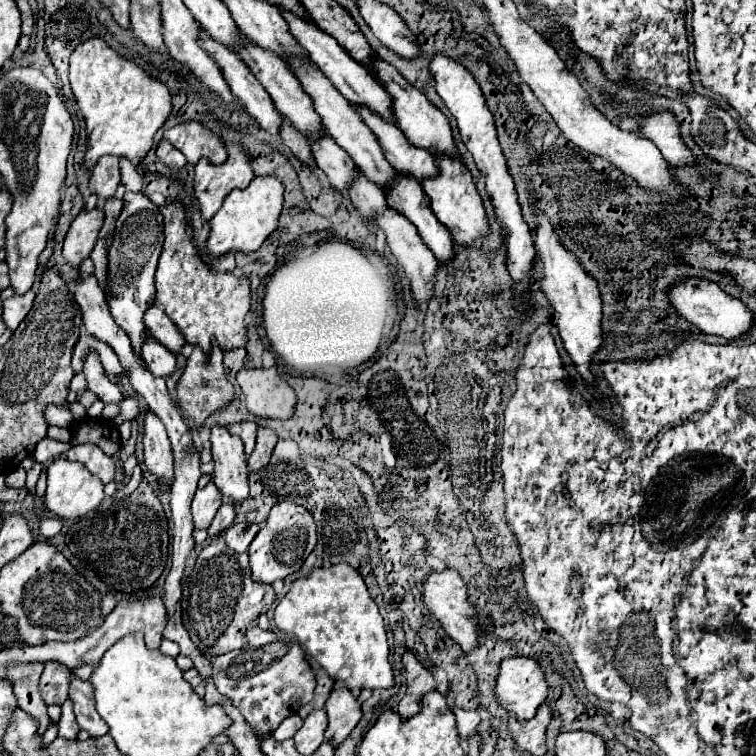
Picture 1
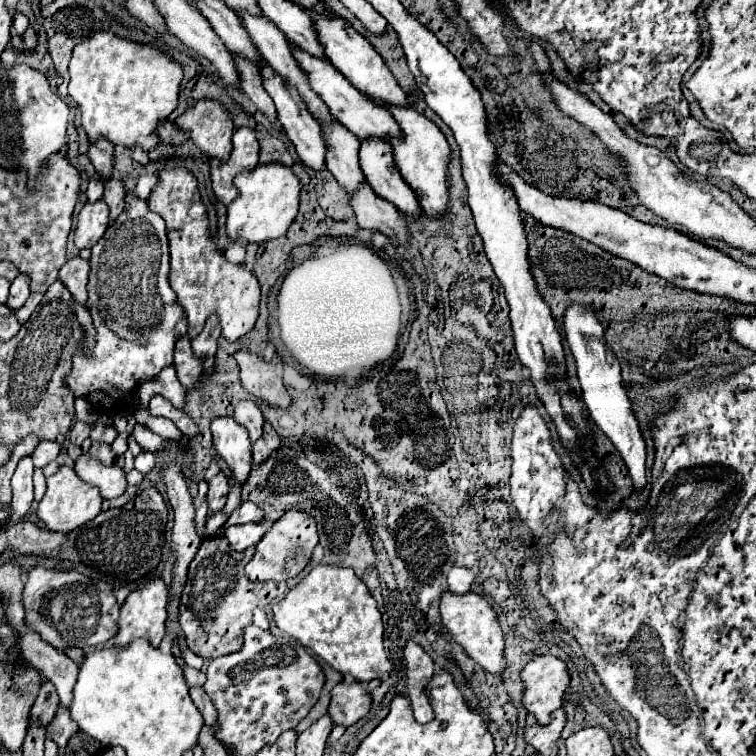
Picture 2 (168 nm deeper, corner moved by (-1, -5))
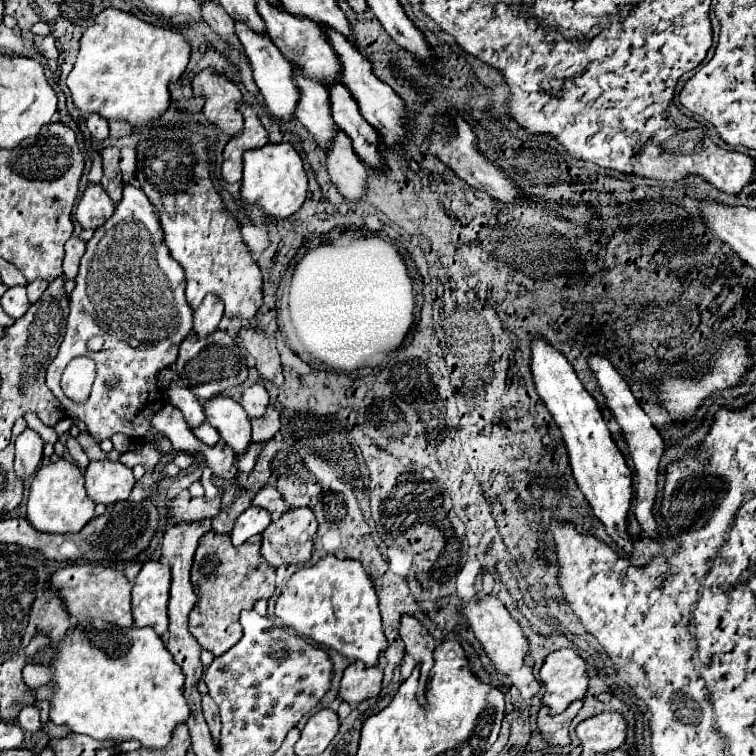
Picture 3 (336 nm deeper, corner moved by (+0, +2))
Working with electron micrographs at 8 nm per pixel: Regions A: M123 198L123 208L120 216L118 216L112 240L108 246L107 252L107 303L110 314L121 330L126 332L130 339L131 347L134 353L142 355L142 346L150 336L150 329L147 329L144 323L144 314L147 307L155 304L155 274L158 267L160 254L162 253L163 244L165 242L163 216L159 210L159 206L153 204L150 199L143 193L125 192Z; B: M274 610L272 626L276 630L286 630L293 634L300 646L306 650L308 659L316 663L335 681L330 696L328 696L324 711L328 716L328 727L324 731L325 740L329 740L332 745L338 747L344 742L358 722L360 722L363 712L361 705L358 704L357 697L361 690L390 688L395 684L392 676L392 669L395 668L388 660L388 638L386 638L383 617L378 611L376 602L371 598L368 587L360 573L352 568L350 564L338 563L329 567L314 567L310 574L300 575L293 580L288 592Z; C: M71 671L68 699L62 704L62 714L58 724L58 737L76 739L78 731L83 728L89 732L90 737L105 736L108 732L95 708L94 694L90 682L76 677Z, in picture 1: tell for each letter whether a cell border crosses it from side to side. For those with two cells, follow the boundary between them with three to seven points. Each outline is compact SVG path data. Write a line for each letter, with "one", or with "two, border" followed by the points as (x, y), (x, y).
A: one
B: two, border (336, 685), (338, 683), (342, 684), (356, 697)
C: two, border (68, 698), (75, 721), (80, 729)

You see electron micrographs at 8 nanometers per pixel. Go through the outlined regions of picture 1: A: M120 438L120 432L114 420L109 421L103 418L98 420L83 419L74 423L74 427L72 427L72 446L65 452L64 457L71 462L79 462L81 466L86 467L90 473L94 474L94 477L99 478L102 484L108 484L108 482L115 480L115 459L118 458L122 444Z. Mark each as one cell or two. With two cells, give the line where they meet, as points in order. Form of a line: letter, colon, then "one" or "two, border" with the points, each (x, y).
A: two, border (72, 445), (91, 442), (115, 458)

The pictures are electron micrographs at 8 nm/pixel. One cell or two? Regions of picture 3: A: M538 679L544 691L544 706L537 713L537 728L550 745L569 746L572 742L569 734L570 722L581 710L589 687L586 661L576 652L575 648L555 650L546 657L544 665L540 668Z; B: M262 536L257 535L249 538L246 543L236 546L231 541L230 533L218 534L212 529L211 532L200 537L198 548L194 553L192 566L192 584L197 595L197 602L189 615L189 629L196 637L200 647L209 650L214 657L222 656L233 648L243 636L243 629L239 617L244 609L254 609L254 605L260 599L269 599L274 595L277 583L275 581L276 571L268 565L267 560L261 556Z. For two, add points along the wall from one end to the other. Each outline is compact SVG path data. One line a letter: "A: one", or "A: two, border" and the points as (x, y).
A: two, border (582, 699), (574, 699), (557, 714), (551, 714), (544, 705)
B: one

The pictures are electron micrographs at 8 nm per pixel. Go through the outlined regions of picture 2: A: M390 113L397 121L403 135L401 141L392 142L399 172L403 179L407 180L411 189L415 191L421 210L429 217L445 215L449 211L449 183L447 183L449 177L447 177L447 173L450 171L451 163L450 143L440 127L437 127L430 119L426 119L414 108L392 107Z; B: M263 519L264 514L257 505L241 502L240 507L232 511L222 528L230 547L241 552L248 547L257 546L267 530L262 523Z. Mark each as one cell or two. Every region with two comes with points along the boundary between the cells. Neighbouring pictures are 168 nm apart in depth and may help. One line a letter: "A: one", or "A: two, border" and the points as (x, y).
A: one
B: two, border (261, 522), (250, 521), (232, 524), (223, 532)

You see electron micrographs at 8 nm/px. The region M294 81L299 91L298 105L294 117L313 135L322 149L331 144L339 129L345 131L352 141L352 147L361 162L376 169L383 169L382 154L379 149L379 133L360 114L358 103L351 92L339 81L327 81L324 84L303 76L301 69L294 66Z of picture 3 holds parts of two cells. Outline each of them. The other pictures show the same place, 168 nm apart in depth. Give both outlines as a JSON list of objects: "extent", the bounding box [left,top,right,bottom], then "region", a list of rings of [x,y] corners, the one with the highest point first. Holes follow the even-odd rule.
[{"extent":[294,66,339,149],"region":[[[295,66],[294,81],[299,91],[294,117],[313,135],[319,146],[326,149],[339,130],[331,117],[329,92],[323,83],[306,78]]]},{"extent":[324,81,383,169],"region":[[[339,81],[324,83],[330,96],[331,117],[339,129],[345,131],[361,162],[376,169],[383,169],[379,149],[379,133],[360,114],[358,103],[351,92]]]}]

